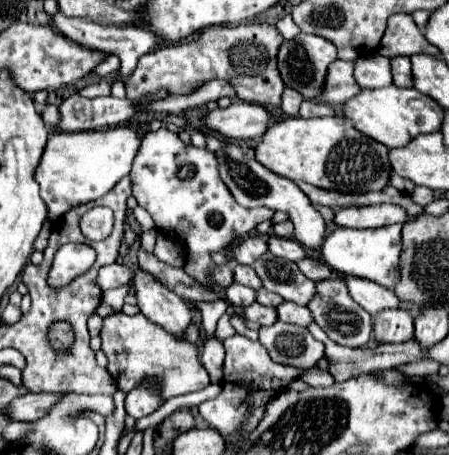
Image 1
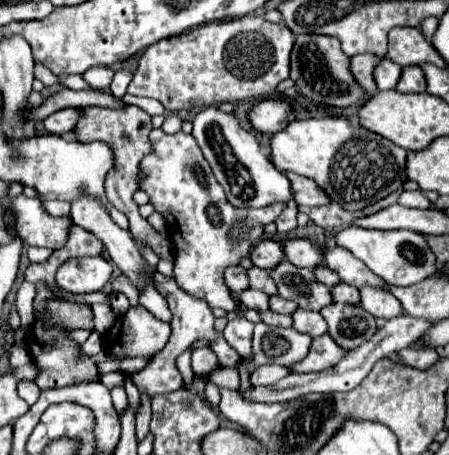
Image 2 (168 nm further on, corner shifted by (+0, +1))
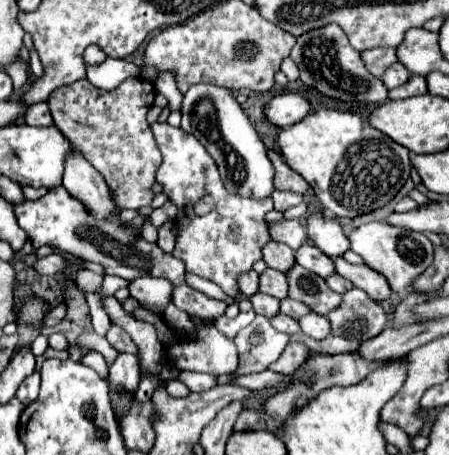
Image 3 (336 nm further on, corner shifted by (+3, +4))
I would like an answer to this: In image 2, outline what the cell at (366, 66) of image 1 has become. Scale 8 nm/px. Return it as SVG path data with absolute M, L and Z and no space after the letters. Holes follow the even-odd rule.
M385 58L377 68L375 68L375 82L379 90L393 90L401 78L401 66L395 66L389 58Z

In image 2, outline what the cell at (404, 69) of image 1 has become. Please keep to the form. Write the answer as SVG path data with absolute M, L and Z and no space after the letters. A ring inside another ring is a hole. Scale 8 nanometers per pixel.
M409 66L407 70L403 70L395 90L401 94L415 94L415 92L425 92L425 88L427 84L425 84L423 70L419 66Z

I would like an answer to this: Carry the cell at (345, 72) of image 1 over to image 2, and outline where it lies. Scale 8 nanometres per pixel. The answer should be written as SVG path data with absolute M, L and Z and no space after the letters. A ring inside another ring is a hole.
M355 54L355 56L351 58L353 76L355 76L355 80L367 90L369 96L377 92L375 78L373 78L373 70L375 70L375 66L377 66L381 60L383 60L383 58L381 58L381 56L375 56L375 54Z

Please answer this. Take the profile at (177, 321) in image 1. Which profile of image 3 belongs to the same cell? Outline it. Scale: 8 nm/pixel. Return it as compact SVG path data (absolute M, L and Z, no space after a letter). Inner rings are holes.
M72 153L66 159L62 185L94 219L110 219L114 215L112 195L104 177L80 153Z

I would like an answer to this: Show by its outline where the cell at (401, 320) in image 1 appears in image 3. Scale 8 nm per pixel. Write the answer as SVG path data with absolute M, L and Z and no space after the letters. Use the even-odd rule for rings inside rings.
M336 259L334 265L336 265L336 273L350 279L354 283L354 287L366 291L372 301L382 303L392 297L392 289L388 287L384 275L380 275L378 271L372 271L366 265L352 265L344 259Z

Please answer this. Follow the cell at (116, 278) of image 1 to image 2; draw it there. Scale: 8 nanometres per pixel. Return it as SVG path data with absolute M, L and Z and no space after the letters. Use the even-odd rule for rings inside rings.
M69 258L63 262L55 274L57 286L69 290L69 292L97 292L107 282L111 282L113 268L111 264L101 258Z

